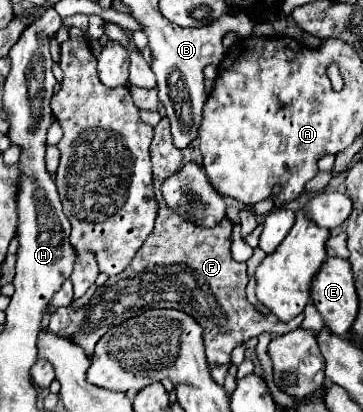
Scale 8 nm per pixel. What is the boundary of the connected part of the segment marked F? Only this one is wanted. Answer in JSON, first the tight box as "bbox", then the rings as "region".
{"bbox":[50,117,304,367],"region":[[[166,117],[154,127],[150,157],[154,172],[155,197],[160,203],[154,231],[142,243],[132,263],[120,275],[110,277],[86,305],[82,305],[80,309],[72,305],[58,307],[56,313],[50,317],[50,331],[58,337],[66,337],[72,343],[80,345],[84,353],[90,357],[98,339],[108,329],[124,323],[126,319],[136,317],[146,309],[178,309],[192,315],[204,329],[202,339],[206,359],[208,365],[214,367],[230,363],[230,353],[238,343],[244,343],[264,331],[276,337],[300,327],[304,319],[302,315],[288,323],[282,323],[280,319],[276,319],[276,315],[264,317],[246,301],[246,263],[236,263],[230,255],[232,223],[228,219],[222,219],[216,227],[210,229],[182,219],[178,213],[166,207],[160,185],[164,179],[176,175],[184,167],[182,151],[178,151],[172,143],[170,123]]]}

